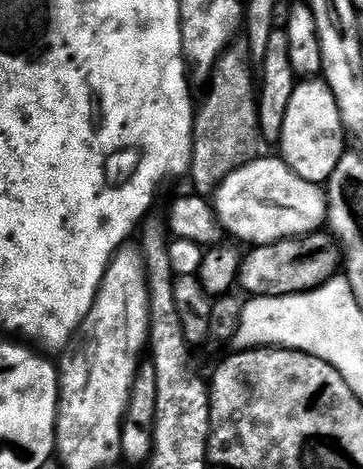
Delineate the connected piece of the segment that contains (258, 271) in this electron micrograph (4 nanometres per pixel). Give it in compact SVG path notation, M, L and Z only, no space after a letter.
M329 232L306 234L303 238L285 238L282 242L272 242L266 246L253 246L250 254L246 253L241 260L240 289L246 290L246 295L255 298L278 298L288 294L311 292L327 280L338 277L343 266L343 251L340 242Z

